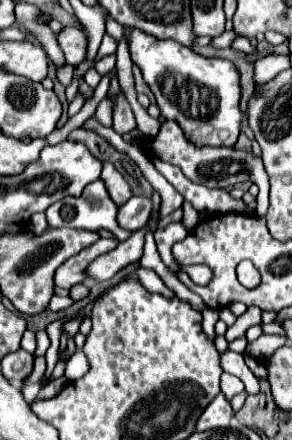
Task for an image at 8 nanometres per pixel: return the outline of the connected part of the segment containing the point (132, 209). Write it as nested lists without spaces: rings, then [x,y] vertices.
[[[132,196],[128,202],[120,204],[116,220],[122,228],[126,228],[130,232],[136,232],[146,224],[150,212],[152,212],[152,202],[148,198]]]

